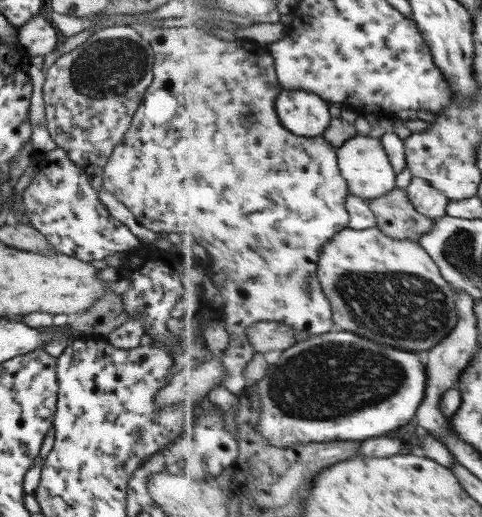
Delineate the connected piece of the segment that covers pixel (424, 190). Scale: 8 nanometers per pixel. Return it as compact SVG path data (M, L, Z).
M413 178L412 183L407 188L408 199L416 211L430 220L438 220L448 215L447 209L452 202L438 188L432 186L424 178Z

